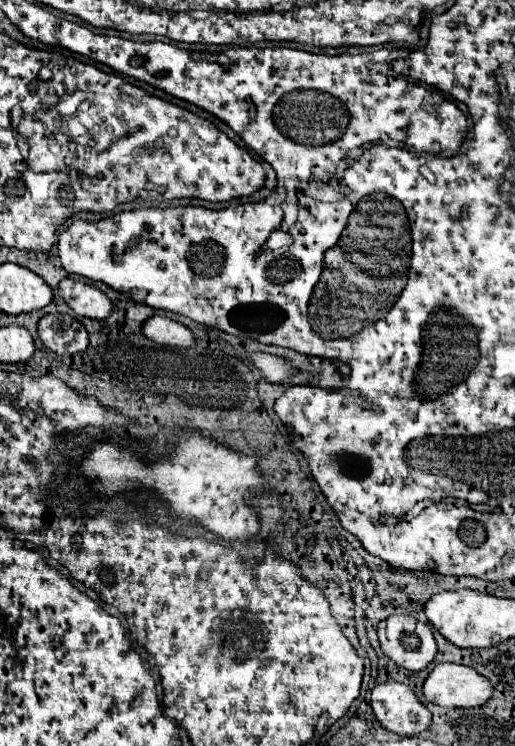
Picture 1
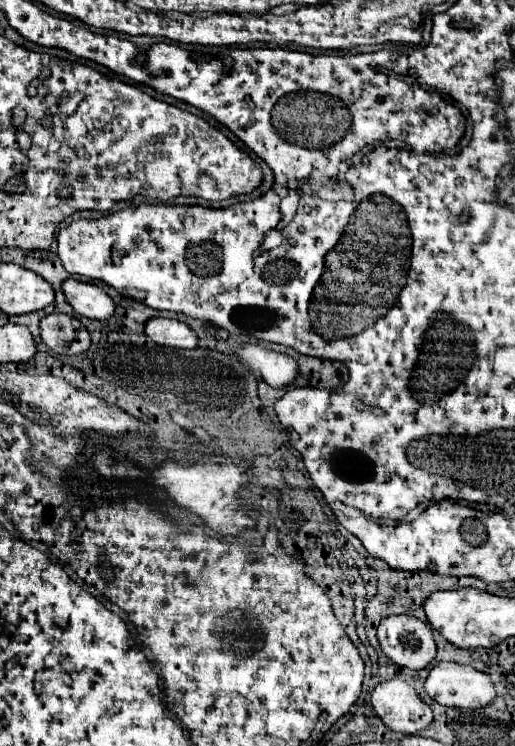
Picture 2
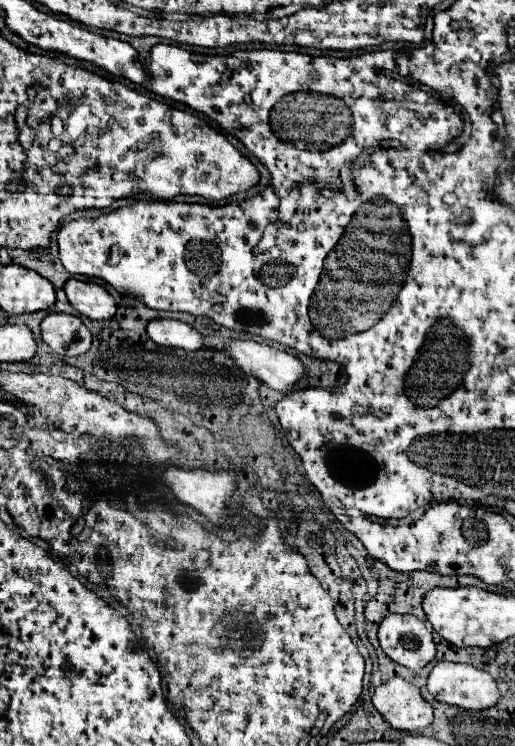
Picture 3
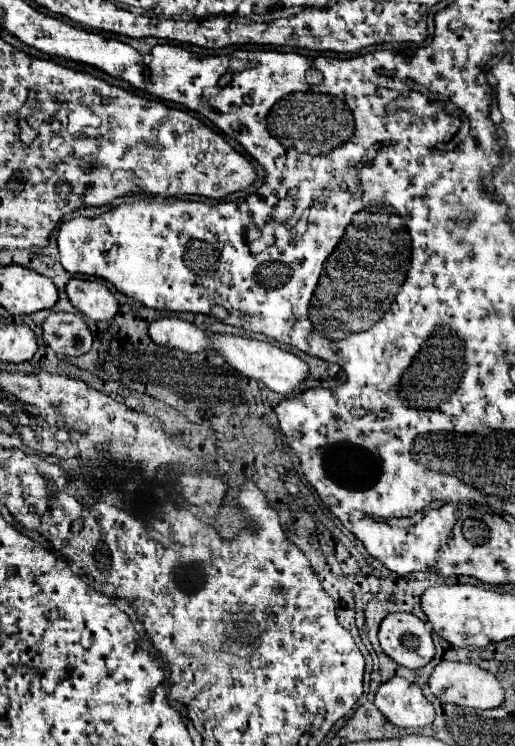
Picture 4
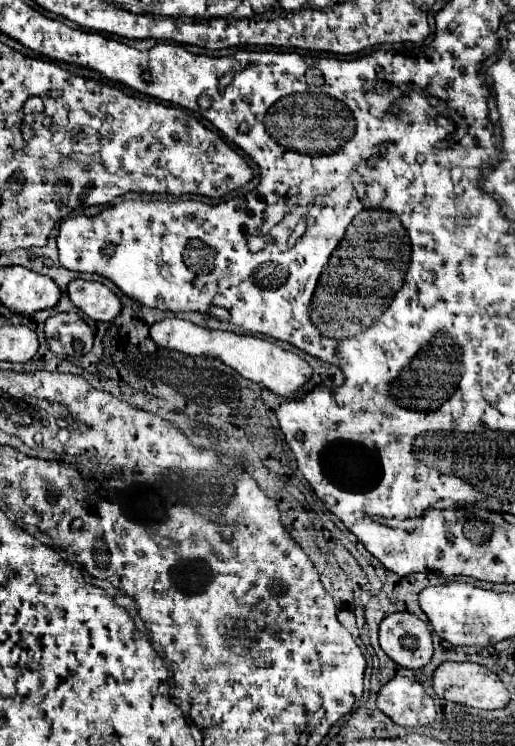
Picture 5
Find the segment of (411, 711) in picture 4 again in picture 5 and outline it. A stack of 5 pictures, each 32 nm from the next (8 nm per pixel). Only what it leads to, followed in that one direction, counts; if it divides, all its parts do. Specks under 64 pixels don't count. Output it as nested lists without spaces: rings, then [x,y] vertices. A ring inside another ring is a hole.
[[[394,676],[386,682],[376,698],[378,708],[402,728],[428,726],[434,720],[434,702],[426,696],[416,680]]]

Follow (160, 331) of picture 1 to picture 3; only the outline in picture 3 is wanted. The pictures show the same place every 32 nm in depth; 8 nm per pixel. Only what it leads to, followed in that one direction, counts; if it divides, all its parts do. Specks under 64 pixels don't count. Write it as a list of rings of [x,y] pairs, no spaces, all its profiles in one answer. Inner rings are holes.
[[[172,318],[150,320],[146,332],[156,344],[168,348],[182,348],[182,350],[198,350],[202,348],[202,340],[204,340],[192,326]]]

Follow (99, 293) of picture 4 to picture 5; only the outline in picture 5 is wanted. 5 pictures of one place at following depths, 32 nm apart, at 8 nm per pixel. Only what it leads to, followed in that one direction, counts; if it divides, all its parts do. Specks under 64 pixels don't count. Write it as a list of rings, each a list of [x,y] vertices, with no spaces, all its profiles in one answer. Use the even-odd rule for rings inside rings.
[[[72,280],[68,284],[68,296],[76,308],[96,322],[110,322],[120,314],[120,300],[102,282]]]

